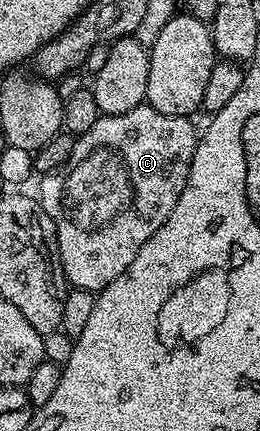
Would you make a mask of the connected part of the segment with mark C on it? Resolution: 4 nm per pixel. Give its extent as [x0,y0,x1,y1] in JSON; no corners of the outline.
[39,102,199,294]

